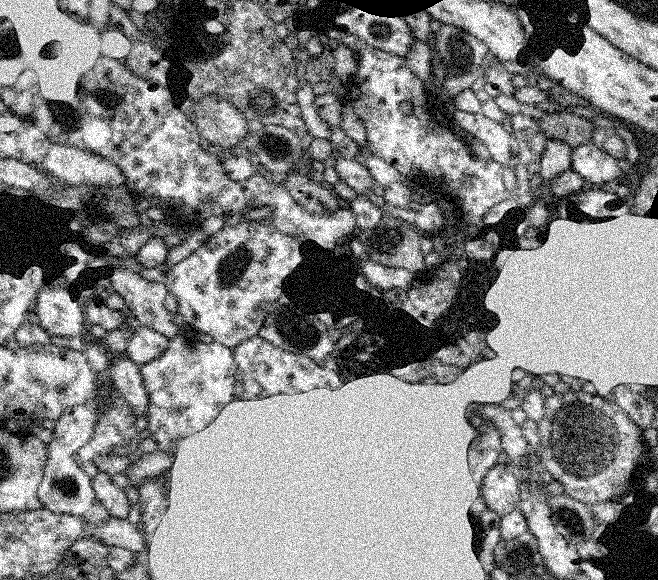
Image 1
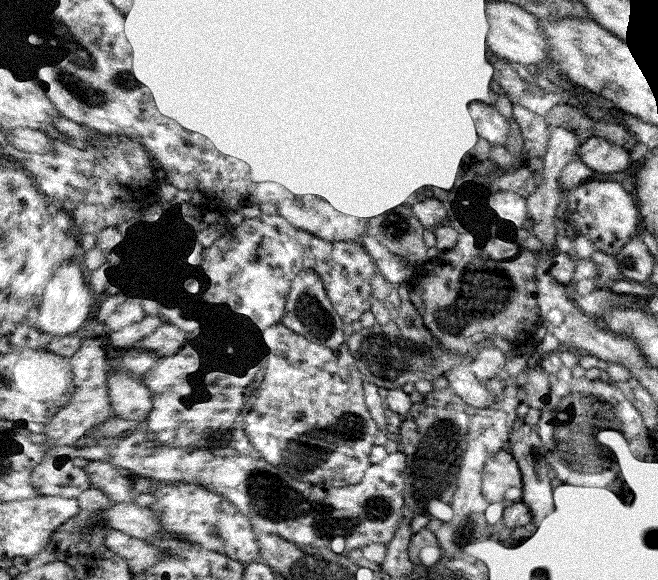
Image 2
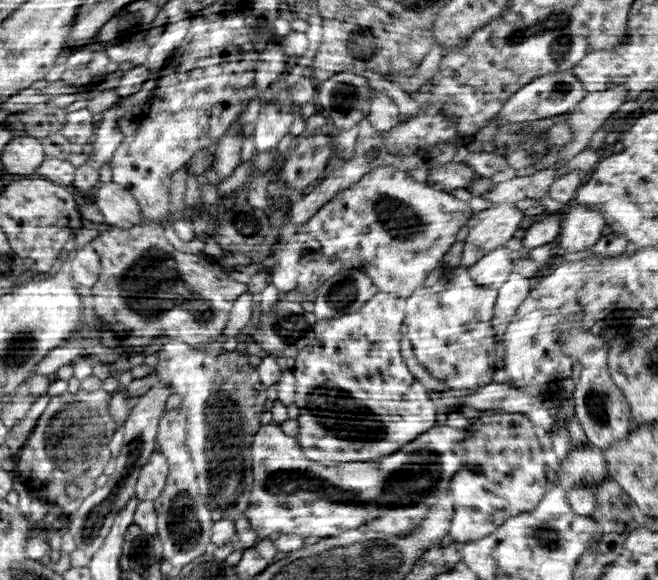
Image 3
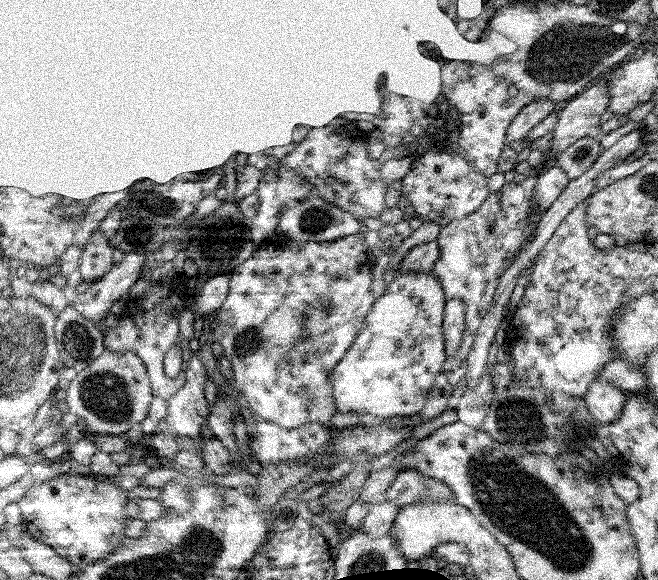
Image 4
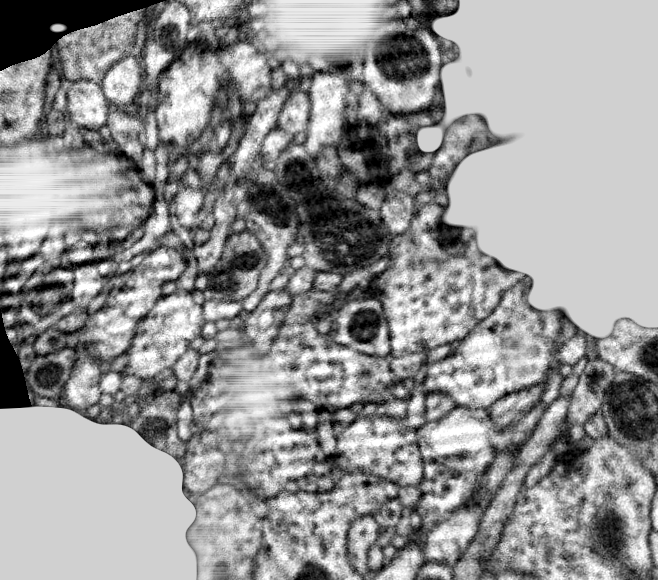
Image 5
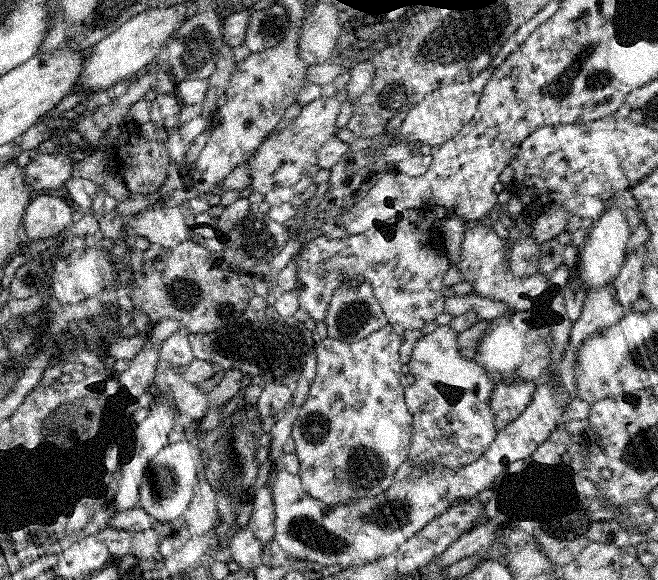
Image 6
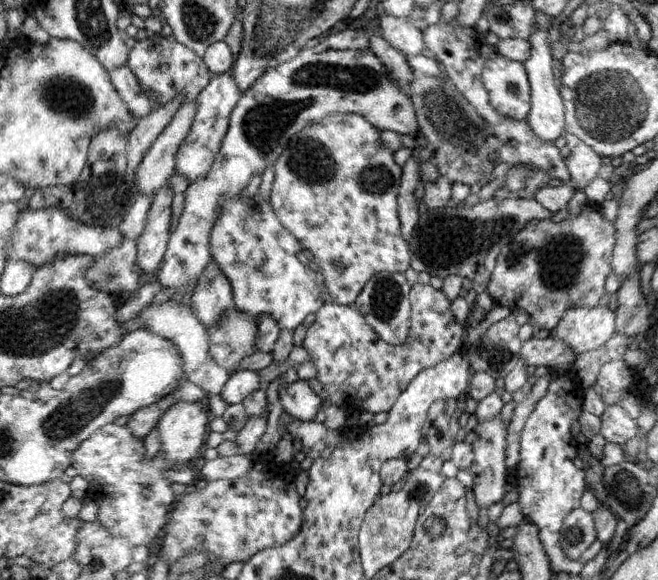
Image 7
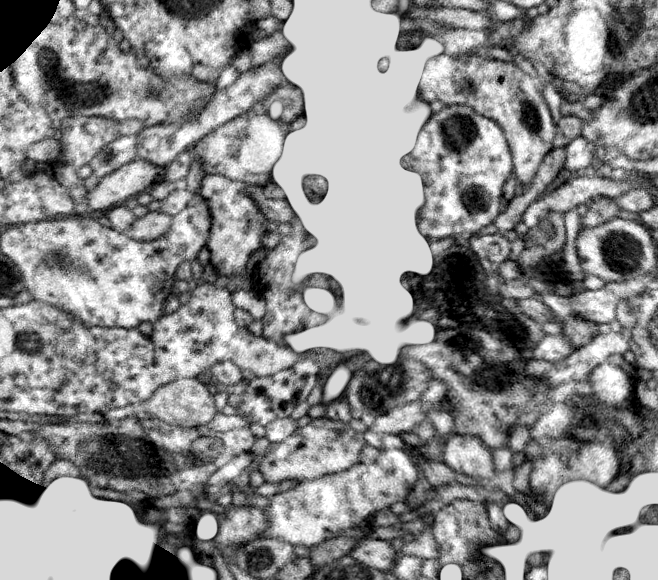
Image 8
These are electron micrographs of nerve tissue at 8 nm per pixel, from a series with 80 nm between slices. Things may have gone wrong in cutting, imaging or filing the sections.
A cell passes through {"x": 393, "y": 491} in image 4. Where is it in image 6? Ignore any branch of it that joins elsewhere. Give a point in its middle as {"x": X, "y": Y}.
{"x": 495, "y": 579}

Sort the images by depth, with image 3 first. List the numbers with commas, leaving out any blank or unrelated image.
3, 1, 2, 7, 6, 8, 5, 4

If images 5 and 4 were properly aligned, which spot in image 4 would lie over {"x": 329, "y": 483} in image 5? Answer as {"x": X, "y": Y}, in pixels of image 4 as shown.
{"x": 455, "y": 129}

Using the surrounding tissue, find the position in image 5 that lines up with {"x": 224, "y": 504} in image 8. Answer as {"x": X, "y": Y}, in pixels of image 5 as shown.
{"x": 97, "y": 411}

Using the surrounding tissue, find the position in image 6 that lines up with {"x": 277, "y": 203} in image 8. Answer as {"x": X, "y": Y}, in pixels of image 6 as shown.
{"x": 461, "y": 311}

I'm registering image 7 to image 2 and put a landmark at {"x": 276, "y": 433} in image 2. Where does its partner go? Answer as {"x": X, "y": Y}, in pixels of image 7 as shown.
{"x": 298, "y": 193}

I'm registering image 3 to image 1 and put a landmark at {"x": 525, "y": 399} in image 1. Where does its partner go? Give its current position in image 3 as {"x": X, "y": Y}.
{"x": 131, "y": 383}

